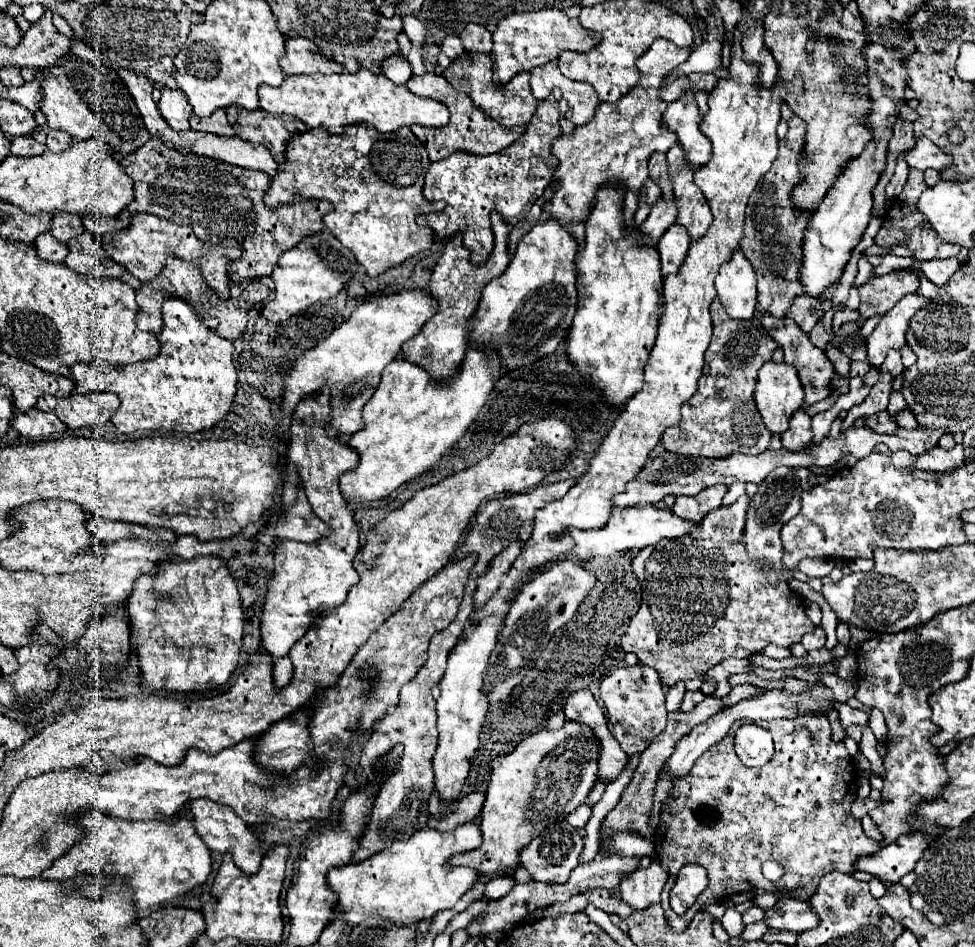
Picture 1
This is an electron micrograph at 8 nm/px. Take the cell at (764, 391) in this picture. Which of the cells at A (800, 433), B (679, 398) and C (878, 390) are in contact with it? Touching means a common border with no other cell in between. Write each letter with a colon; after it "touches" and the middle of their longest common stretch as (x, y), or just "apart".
A: touches (790, 419)
B: apart
C: apart

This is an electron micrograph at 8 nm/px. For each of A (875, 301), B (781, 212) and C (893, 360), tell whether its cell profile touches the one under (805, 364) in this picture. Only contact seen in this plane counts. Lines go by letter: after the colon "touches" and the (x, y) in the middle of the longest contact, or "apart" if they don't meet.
A: apart
B: touches (769, 315)
C: apart

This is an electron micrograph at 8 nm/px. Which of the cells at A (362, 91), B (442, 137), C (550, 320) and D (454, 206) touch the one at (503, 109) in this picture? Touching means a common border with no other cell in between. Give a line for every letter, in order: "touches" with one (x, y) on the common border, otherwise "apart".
A: apart
B: touches (474, 103)
C: apart
D: touches (533, 114)

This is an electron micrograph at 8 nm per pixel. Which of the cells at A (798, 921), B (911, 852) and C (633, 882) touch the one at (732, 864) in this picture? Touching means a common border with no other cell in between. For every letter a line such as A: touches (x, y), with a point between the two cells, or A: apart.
A: touches (800, 899)
B: touches (863, 854)
C: touches (666, 879)

